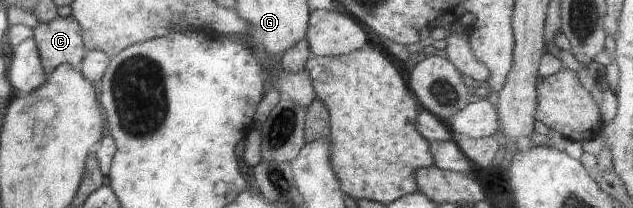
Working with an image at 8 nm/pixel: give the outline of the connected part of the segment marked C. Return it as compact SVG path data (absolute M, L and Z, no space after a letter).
M57 16L50 22L39 22L34 27L33 39L41 52L42 65L47 75L63 64L78 70L85 57L82 28L71 17Z

